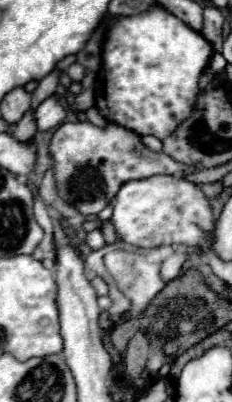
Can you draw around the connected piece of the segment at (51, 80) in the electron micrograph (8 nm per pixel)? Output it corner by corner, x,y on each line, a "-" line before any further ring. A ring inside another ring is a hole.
54,69
52,73
48,73
36,87
36,91
32,93
32,109
36,109
44,99
48,99
50,95
54,95
56,87
58,87
58,77
60,77
60,71

